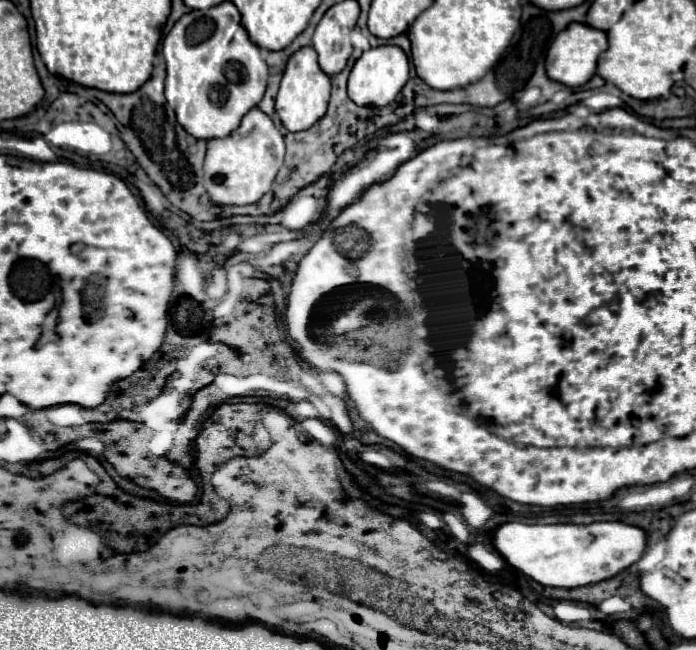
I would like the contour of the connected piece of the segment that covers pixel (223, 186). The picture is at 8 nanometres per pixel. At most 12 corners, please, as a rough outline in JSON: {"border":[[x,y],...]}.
{"border":[[253,107],[207,141],[205,189],[217,205],[257,203],[285,141]]}

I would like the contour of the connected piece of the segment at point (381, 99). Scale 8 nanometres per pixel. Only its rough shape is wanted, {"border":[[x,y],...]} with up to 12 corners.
{"border":[[395,45],[355,61],[347,91],[357,105],[383,107],[409,79]]}

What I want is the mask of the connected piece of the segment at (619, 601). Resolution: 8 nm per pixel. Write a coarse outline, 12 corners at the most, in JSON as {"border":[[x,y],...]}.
{"border":[[609,597],[597,605],[605,615],[623,613],[631,605],[623,597]]}

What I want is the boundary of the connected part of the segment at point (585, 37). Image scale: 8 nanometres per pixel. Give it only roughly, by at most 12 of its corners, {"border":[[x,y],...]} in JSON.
{"border":[[569,23],[547,51],[547,75],[581,87],[607,49],[605,31]]}

